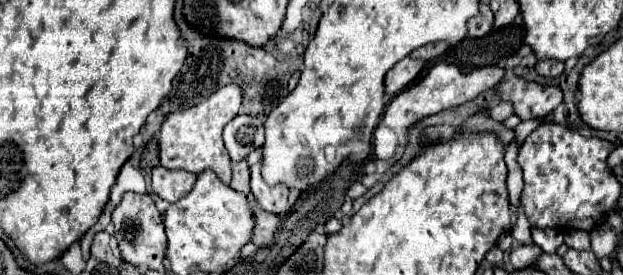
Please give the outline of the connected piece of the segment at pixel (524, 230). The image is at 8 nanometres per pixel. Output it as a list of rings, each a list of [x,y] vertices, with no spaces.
[[[518,207],[518,221],[516,221],[514,229],[512,229],[512,237],[514,237],[516,241],[520,241],[520,243],[534,243],[532,233],[530,233],[530,223],[528,223],[528,219],[526,219],[526,215],[522,213],[520,207]]]

